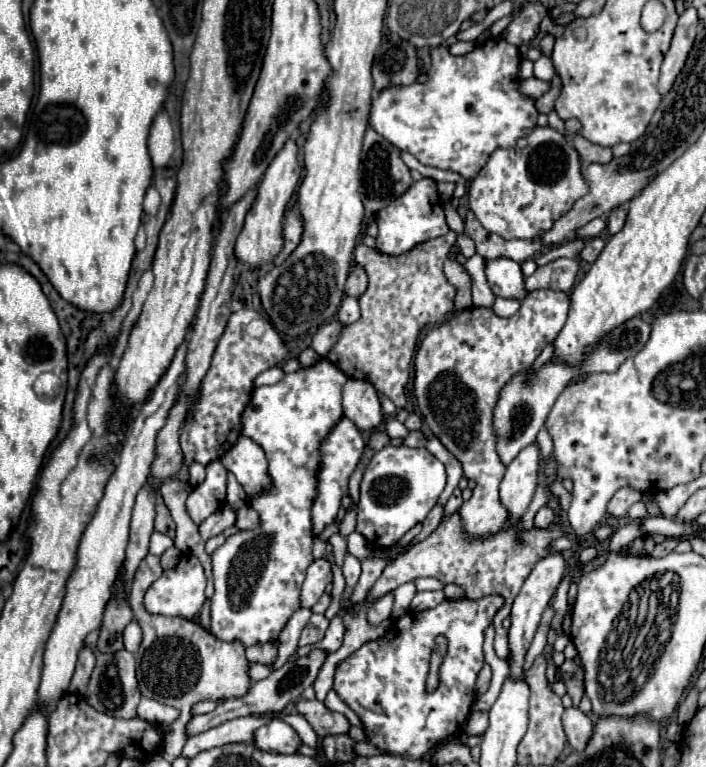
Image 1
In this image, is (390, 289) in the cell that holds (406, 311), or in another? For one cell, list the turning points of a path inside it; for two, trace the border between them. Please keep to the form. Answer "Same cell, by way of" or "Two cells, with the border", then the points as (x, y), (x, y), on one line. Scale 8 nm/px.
Same cell, by way of (404, 300)

